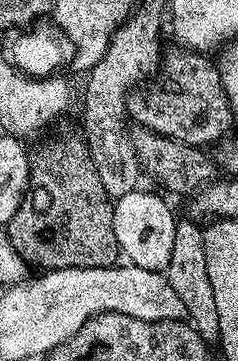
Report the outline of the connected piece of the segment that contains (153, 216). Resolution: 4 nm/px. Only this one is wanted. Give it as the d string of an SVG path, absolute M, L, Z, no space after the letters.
M139 189L113 200L114 232L119 252L125 258L127 255L133 266L165 272L168 260L172 258L172 240L176 237L178 219L173 209L161 199L163 196L158 195Z

